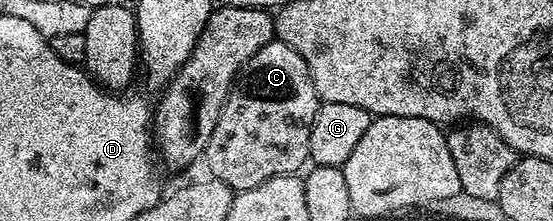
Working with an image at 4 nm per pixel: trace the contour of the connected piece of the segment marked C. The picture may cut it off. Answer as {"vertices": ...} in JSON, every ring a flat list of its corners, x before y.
{"vertices":[[273,38,269,44,262,46,262,50,258,50,258,54,254,54,254,58,245,62,228,92,218,126,214,126,214,134,210,134,210,142,202,157,203,163,208,163,212,171,209,172,211,179,226,182,226,186,237,193,262,186,262,182,270,178,299,173,299,168,309,163,310,130,314,126,314,114,320,109,321,103,304,59,290,50,290,46]]}

